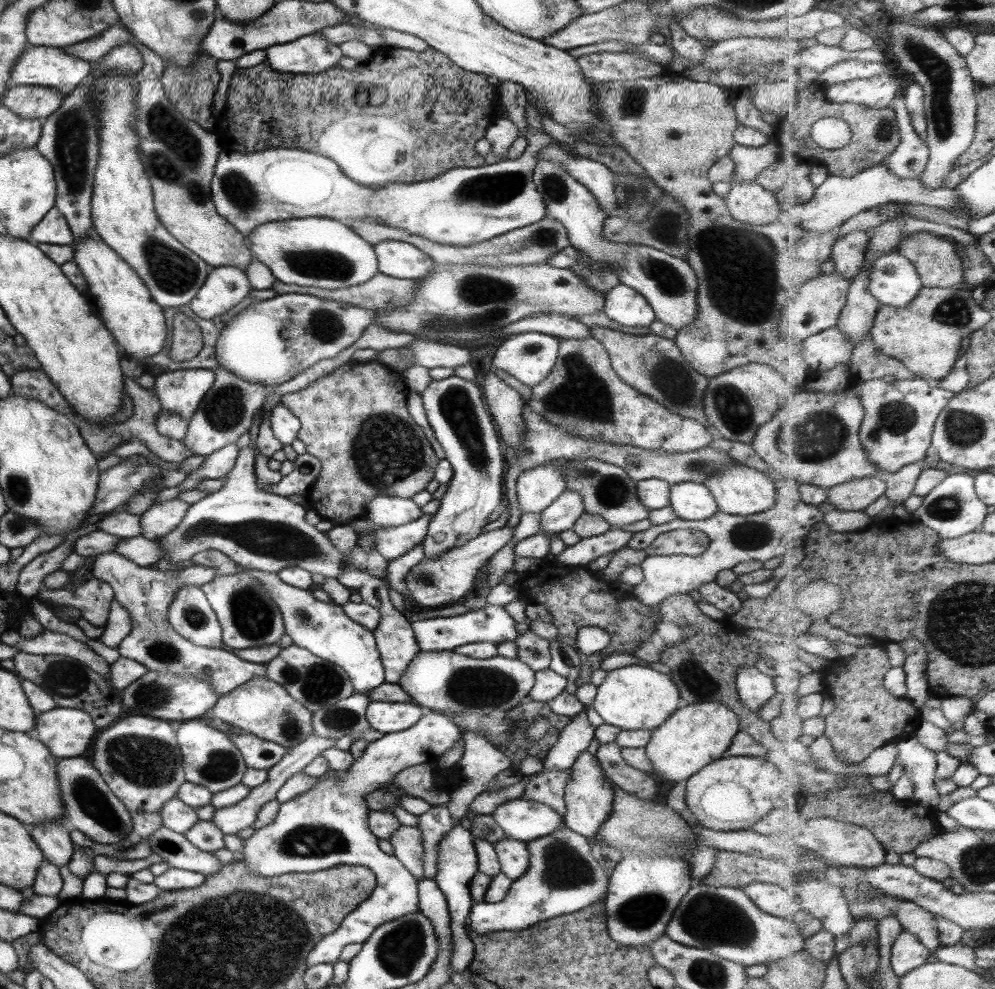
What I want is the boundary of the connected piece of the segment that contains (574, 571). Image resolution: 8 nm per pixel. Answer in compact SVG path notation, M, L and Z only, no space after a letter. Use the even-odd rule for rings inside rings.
M542 559L533 572L520 578L519 591L528 602L541 604L549 613L551 623L557 629L556 640L559 644L575 650L580 661L576 687L589 684L589 675L600 670L601 661L609 654L633 655L635 647L653 634L655 623L659 620L659 604L645 606L633 596L620 599L615 596L611 583L602 581L594 572L582 566L563 567ZM583 626L596 626L605 630L610 636L607 647L595 654L581 654L575 648L575 637Z

